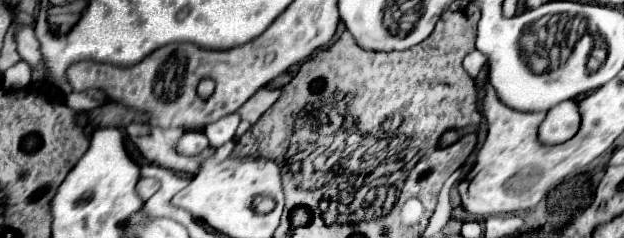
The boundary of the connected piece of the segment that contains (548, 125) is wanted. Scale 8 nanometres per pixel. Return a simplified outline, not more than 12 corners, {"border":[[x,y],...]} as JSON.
{"border":[[575,101],[549,109],[537,139],[557,145],[571,139],[581,125]]}

